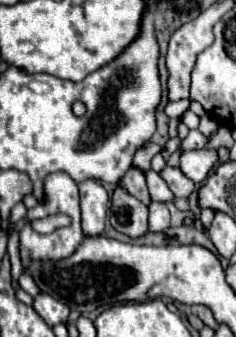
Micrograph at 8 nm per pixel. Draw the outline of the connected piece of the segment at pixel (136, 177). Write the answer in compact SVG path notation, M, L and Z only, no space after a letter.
M131 166L127 170L127 174L121 178L121 186L125 186L129 190L129 194L133 194L135 198L139 198L143 204L149 204L149 192L147 192L147 182L145 182L145 172Z

